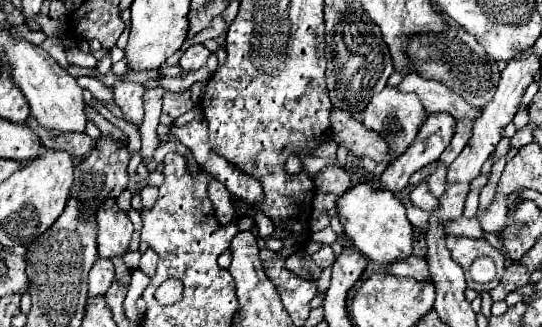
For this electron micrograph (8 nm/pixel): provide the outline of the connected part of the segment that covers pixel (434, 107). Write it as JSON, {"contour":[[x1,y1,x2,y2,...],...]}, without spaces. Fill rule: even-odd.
{"contour":[[419,74,405,76,397,88,401,92,415,92,421,98,421,104,427,114,447,112,457,120,463,120,463,118,473,120,481,112,481,110,469,110,469,106,465,106,465,102,461,102,461,98,453,94,453,90,449,90,447,86,441,86,435,80,427,80]]}

